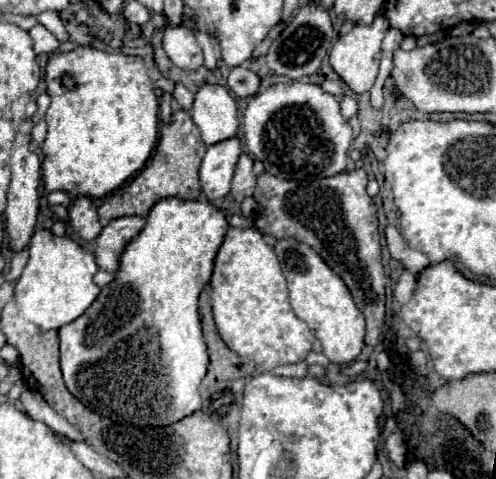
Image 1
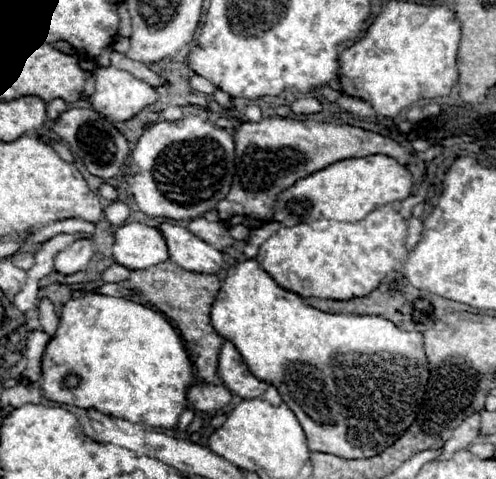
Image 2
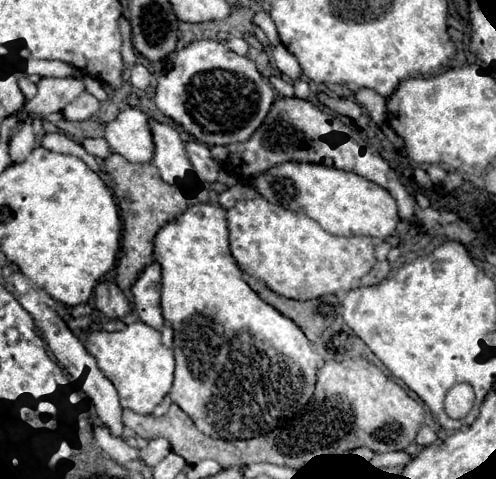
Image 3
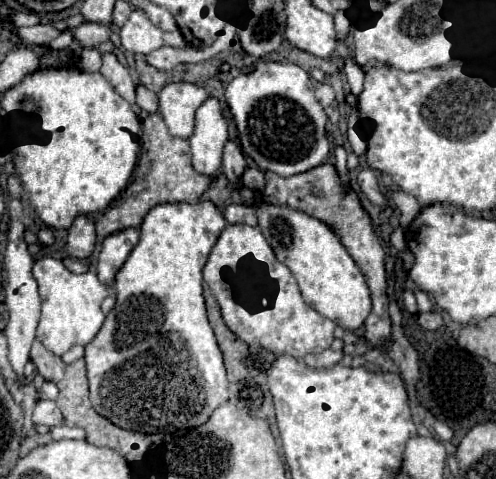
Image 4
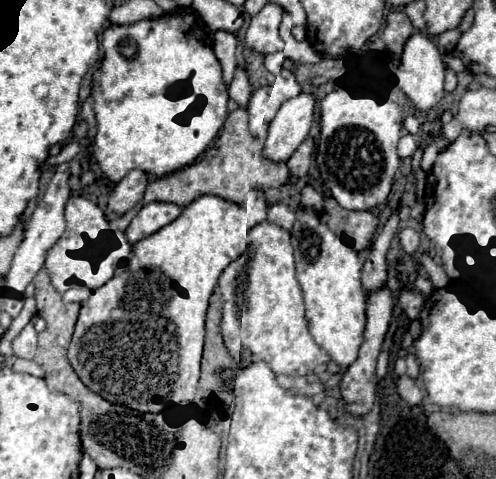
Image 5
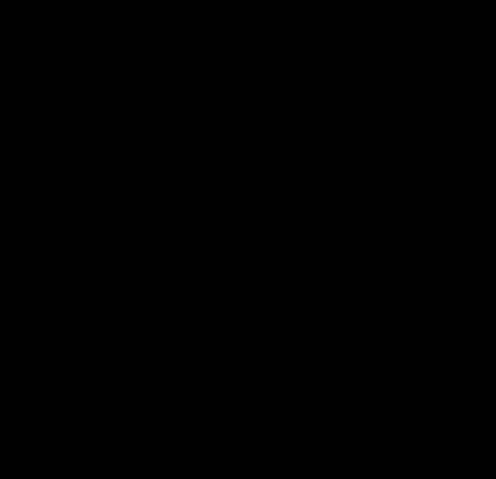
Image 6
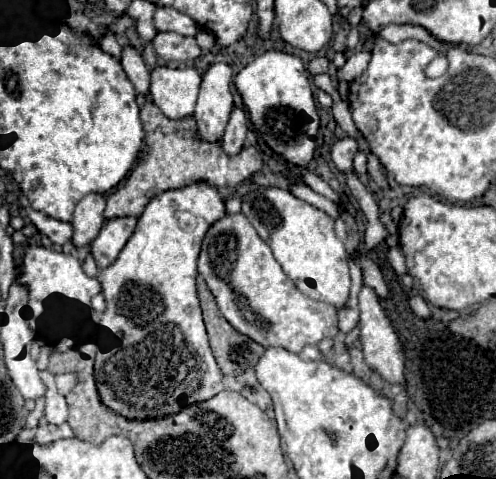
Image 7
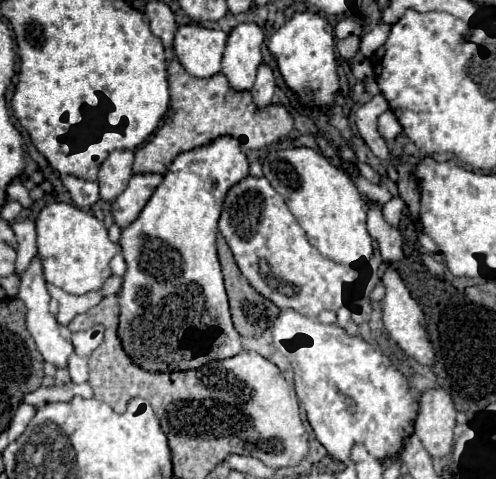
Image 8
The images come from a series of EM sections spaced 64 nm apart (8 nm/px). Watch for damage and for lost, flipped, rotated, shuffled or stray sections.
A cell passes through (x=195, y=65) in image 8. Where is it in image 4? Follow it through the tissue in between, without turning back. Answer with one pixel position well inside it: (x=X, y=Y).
(x=178, y=101)

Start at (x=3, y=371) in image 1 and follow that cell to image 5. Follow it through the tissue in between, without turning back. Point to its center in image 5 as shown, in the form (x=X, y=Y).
(x=24, y=346)

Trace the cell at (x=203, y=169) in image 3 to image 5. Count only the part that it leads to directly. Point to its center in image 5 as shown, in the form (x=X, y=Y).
(x=299, y=162)

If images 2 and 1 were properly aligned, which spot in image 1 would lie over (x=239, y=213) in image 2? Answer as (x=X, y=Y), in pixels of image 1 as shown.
(x=270, y=197)

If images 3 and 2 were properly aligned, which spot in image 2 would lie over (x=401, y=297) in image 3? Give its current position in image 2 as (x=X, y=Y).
(x=448, y=238)

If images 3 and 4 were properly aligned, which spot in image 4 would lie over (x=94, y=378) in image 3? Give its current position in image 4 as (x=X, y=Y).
(x=26, y=300)

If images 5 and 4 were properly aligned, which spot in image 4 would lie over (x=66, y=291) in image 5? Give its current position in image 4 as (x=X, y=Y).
(x=67, y=348)

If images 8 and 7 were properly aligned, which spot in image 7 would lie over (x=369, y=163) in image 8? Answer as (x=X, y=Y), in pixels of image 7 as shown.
(x=345, y=195)

